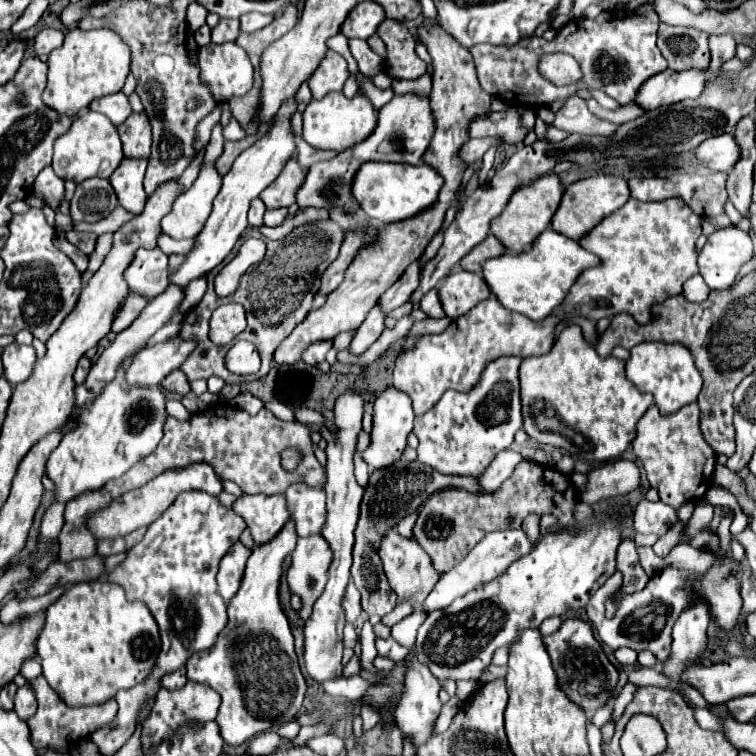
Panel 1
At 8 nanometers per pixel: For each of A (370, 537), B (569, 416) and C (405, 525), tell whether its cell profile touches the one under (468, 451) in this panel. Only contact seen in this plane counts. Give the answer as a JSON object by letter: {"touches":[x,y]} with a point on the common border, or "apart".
{"A":{"touches":[445,473]},"B":{"touches":[520,393]},"C":"apart"}

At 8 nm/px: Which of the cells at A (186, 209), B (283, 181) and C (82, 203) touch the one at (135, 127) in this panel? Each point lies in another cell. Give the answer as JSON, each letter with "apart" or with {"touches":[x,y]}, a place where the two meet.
{"A":"apart","B":"apart","C":"apart"}

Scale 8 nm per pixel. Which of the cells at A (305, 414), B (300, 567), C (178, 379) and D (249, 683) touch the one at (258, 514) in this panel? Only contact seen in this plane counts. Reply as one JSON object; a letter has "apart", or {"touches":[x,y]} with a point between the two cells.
{"A":"apart","B":"apart","C":"apart","D":{"touches":[275,535]}}

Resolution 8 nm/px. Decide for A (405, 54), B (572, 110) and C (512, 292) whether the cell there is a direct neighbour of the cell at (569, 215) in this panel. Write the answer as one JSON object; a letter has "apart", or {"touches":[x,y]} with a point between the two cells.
{"A":"apart","B":"apart","C":{"touches":[563,234]}}

